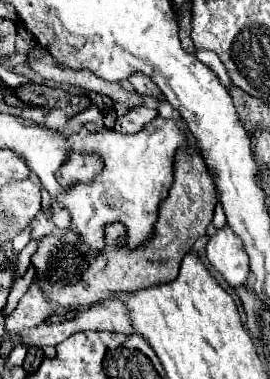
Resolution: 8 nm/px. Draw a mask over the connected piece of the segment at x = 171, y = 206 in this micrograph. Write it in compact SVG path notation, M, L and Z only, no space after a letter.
M196 145L178 149L174 159L174 183L170 195L160 205L160 215L156 221L154 237L140 249L122 251L116 239L124 235L122 225L110 225L106 229L106 249L102 255L92 255L82 241L68 233L52 233L40 239L38 251L32 257L32 265L38 275L36 281L52 301L60 305L92 305L116 293L130 293L158 283L168 283L178 275L184 255L192 249L198 237L206 235L208 225L212 223L214 209L218 203L218 189L214 173L208 169L202 151Z

